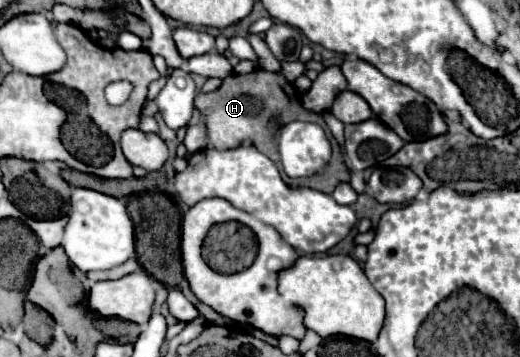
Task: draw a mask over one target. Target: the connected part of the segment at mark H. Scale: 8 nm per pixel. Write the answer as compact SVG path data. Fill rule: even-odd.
M255 69L247 75L229 75L223 79L223 85L213 93L197 93L195 107L201 111L205 127L207 127L207 141L211 147L225 151L235 149L243 141L251 141L261 153L273 159L281 167L281 159L277 153L277 137L271 131L271 121L277 119L277 127L289 121L311 121L319 127L327 129L323 117L317 117L301 107L299 91L293 83L289 83L281 73L269 73L265 69Z

